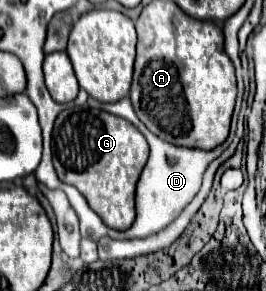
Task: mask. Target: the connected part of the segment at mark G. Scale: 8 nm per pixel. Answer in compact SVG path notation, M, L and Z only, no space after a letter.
M90 107L64 109L52 129L52 157L60 181L74 185L110 229L128 229L136 217L134 189L148 159L144 135L126 119Z

